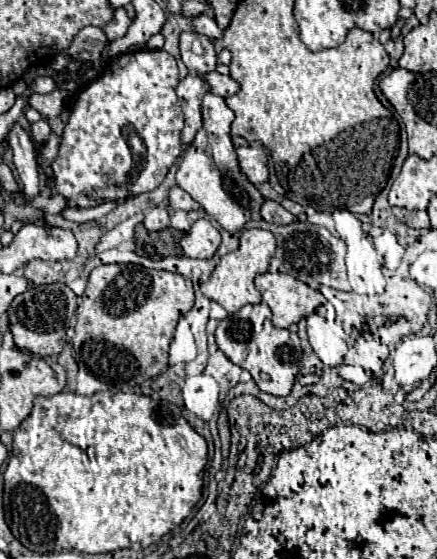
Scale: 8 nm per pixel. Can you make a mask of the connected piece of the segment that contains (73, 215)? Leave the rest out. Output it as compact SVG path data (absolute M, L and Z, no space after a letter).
M117 200L117 202L107 202L107 204L101 204L97 208L91 208L91 210L73 210L73 208L67 208L61 212L61 216L69 222L89 222L89 220L95 220L103 214L107 214L109 210L113 210L117 204L121 204L123 200Z

